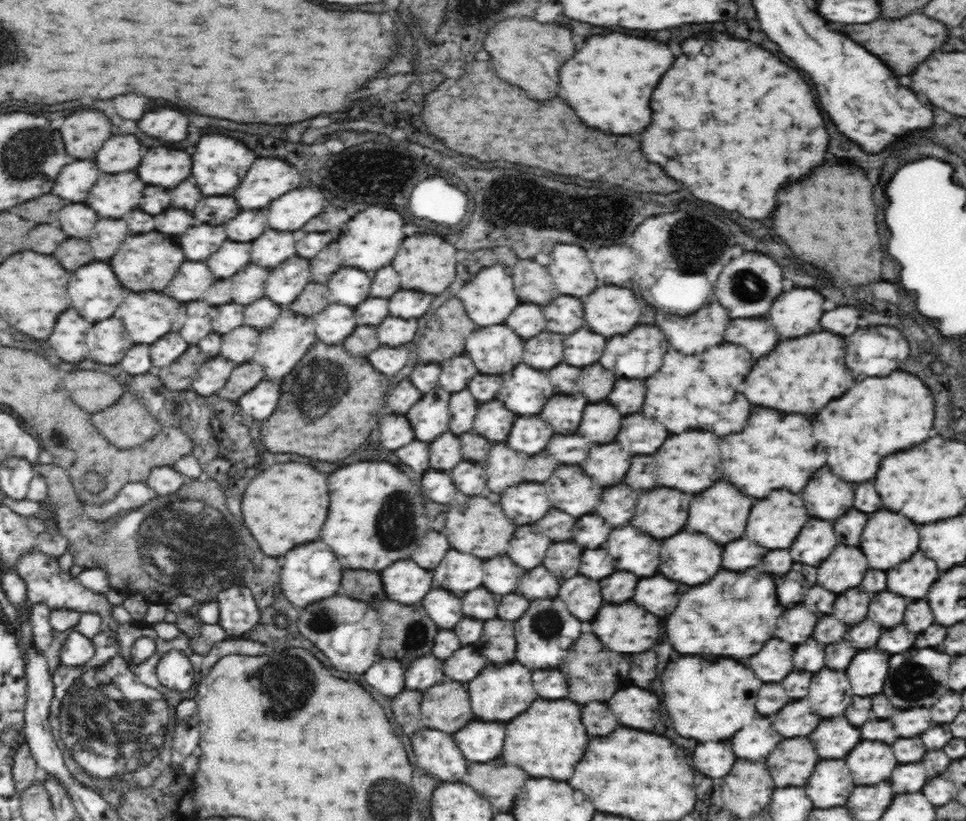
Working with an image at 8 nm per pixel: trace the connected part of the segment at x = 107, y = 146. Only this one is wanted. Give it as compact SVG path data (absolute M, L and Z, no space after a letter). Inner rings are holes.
M112 136L96 154L96 164L108 174L132 172L140 164L140 142L136 136Z

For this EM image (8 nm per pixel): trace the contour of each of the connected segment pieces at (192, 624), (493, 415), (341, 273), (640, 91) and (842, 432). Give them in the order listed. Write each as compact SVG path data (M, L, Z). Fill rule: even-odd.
M184 613L178 614L175 626L190 638L191 653L207 655L214 644L230 638L219 624L201 624L196 616L189 618Z
M492 400L480 406L474 430L492 442L506 442L512 424L514 424L514 414L502 402Z
M340 268L332 280L328 282L328 290L332 294L332 302L356 306L370 296L372 278L366 272L356 268Z
M612 32L606 36L592 36L560 70L560 92L576 114L594 128L612 134L640 132L650 124L650 96L664 72L674 62L674 54L666 44L636 36Z
M892 372L886 378L864 378L842 398L832 400L814 418L814 436L828 450L830 470L846 482L866 482L878 472L884 456L912 448L930 438L934 398L912 374Z

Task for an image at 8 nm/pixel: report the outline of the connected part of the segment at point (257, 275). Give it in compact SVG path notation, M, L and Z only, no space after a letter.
M248 264L242 272L238 272L234 282L234 302L238 304L252 304L256 298L264 296L264 284L268 280L268 270L256 264Z

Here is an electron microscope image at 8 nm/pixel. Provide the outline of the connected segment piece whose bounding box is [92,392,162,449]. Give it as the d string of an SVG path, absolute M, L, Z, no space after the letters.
M130 392L111 407L92 413L92 422L108 442L120 449L142 446L162 431L152 414Z

